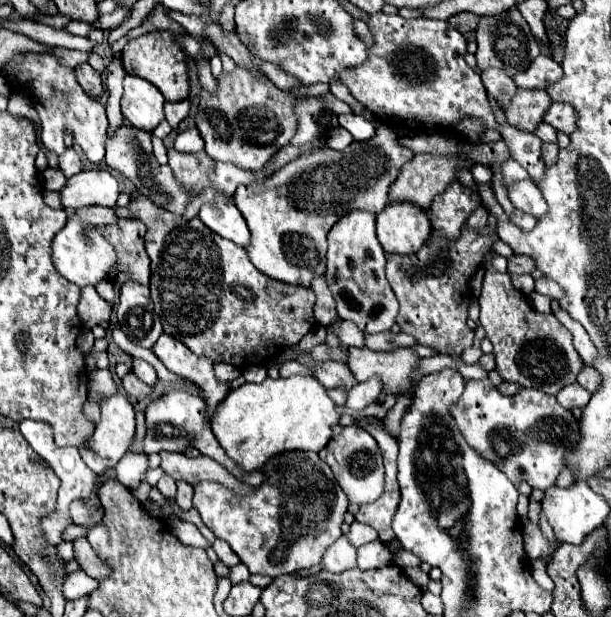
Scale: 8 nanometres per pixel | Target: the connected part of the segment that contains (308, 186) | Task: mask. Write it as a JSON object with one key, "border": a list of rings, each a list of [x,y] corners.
{"border":[[[381,125],[369,141],[351,143],[345,151],[313,149],[275,171],[267,183],[239,187],[235,191],[235,205],[251,231],[251,245],[247,247],[251,263],[275,281],[309,287],[313,275],[325,273],[327,233],[353,209],[349,201],[365,201],[365,211],[371,213],[383,211],[391,183],[411,159],[413,153],[399,145],[397,135],[387,125]]]}

